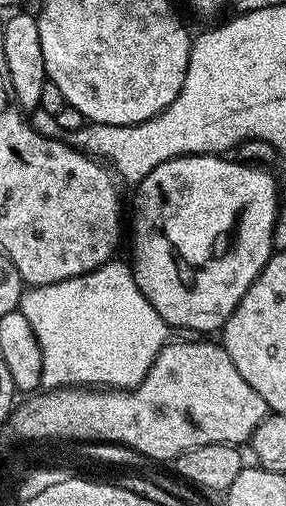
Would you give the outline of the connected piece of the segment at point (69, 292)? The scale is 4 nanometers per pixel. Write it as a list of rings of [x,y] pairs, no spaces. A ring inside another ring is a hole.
[[[112,260],[105,263],[101,268],[97,268],[88,274],[81,276],[73,276],[69,280],[61,280],[57,284],[49,284],[48,286],[33,286],[24,289],[21,300],[19,301],[18,310],[25,316],[25,320],[29,320],[29,324],[33,327],[33,336],[37,336],[37,340],[41,344],[41,380],[43,386],[47,390],[57,390],[60,388],[110,388],[113,390],[133,390],[140,386],[145,380],[147,373],[157,360],[157,356],[163,350],[169,341],[169,327],[165,320],[161,320],[161,316],[157,316],[157,308],[153,308],[153,304],[149,304],[149,300],[145,300],[145,296],[141,292],[141,288],[137,288],[137,280],[135,279],[135,271],[131,269],[126,261]]]

